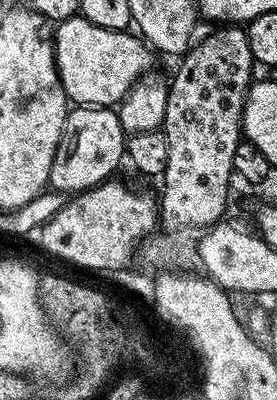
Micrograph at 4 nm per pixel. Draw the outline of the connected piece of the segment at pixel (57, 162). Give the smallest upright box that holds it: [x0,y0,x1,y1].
[48,106,127,194]

